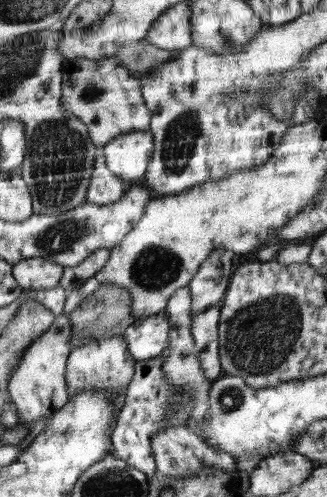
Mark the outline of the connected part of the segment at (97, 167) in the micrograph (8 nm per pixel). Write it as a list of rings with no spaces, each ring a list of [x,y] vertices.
[[[97,147],[96,164],[93,165],[92,180],[89,181],[87,202],[104,206],[117,201],[125,195],[131,187],[130,183],[125,183],[108,168],[104,156],[103,147]]]

